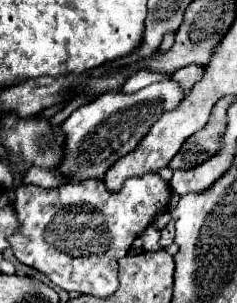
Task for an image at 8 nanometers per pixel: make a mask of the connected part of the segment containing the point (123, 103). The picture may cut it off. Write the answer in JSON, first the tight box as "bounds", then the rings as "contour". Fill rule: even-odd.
{"bounds":[56,79,182,183],"contour":[[[174,79],[148,85],[136,93],[110,91],[96,97],[92,103],[76,109],[64,123],[66,157],[56,173],[68,175],[74,183],[84,179],[102,179],[122,155],[128,155],[164,111],[176,109],[182,101],[182,89]],[[118,125],[118,127],[114,127]]]}

